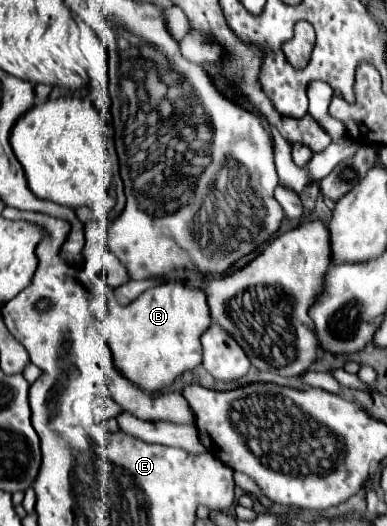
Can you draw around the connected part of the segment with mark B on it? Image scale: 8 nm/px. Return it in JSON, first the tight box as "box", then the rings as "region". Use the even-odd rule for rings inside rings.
{"box":[100,279,212,393],"region":[[[168,279],[166,283],[144,291],[130,305],[118,305],[112,297],[108,311],[100,323],[114,363],[124,377],[144,391],[156,393],[172,385],[184,371],[192,371],[202,363],[200,337],[210,327],[212,319],[206,305],[206,293],[200,287],[190,287],[186,279]]]}

